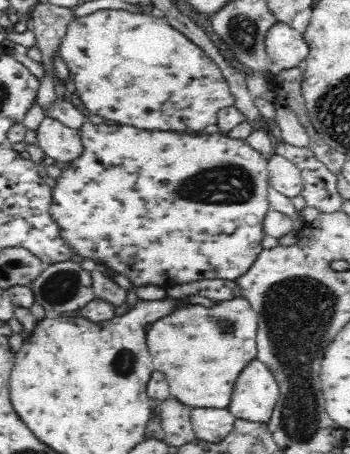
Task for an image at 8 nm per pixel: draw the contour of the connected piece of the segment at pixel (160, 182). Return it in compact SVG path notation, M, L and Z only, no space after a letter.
M90 120L83 122L77 130L81 153L61 167L61 173L55 178L55 187L50 187L50 200L46 205L46 215L56 227L58 239L72 255L93 261L98 269L107 269L111 275L127 279L135 289L157 287L163 291L169 291L177 285L189 285L209 279L236 280L255 265L257 257L263 251L261 240L264 235L264 221L271 209L267 200L268 157L255 151L246 140L229 137L229 134L221 132L198 135L171 130L137 129L131 125L107 125L103 122L95 125Z

